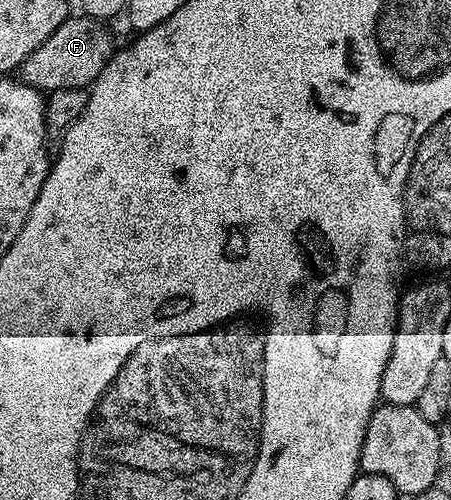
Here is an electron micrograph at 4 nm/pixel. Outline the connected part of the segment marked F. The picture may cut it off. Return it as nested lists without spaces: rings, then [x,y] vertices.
[[[70,16],[46,40],[46,44],[38,44],[34,52],[25,60],[18,74],[23,82],[30,84],[38,91],[51,92],[58,88],[88,88],[96,81],[97,76],[106,68],[112,58],[112,34],[103,21],[87,16]]]

